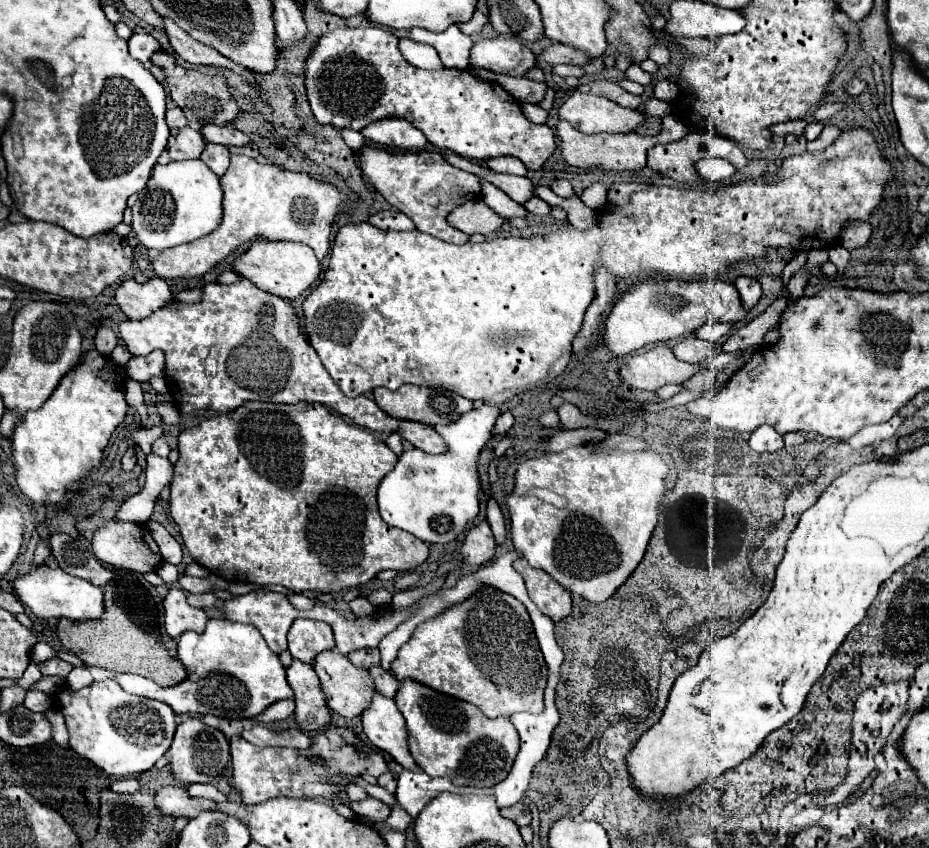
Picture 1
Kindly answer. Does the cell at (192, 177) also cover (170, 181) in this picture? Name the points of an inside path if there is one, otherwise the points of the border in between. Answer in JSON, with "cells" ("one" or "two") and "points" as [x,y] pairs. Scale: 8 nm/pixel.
{"cells":"one","points":[[181,176]]}

